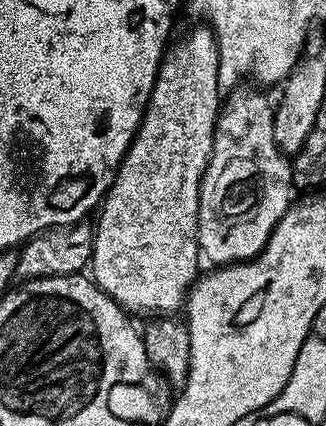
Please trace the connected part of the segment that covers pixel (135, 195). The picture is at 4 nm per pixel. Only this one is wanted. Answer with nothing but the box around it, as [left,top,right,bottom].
[91,27,222,314]

